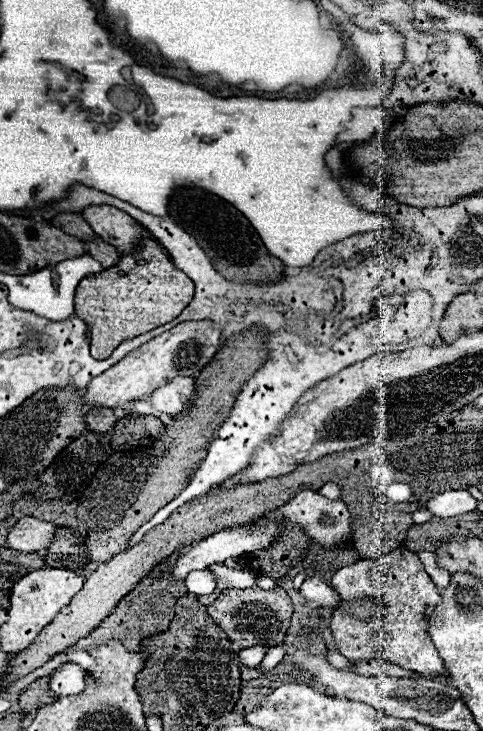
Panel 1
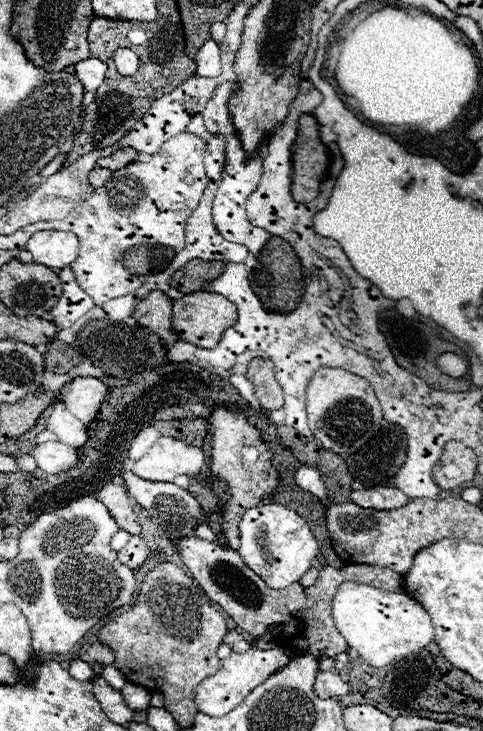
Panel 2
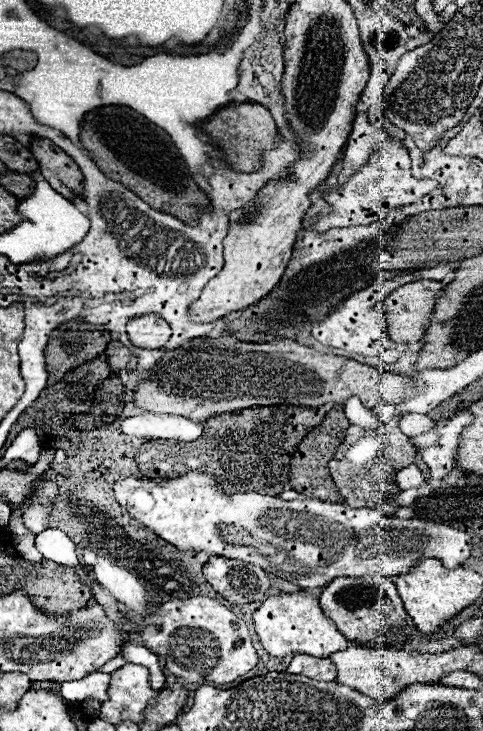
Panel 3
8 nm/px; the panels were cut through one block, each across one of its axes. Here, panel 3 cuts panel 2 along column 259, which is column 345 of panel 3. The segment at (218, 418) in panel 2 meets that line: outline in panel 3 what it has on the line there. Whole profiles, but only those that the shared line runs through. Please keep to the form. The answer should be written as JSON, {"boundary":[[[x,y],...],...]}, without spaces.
{"boundary":[[[394,416],[390,424],[380,422],[376,432],[366,432],[360,426],[348,426],[344,432],[342,444],[336,448],[332,460],[328,462],[330,476],[342,496],[346,506],[354,508],[376,508],[386,516],[394,516],[400,508],[390,492],[396,492],[398,486],[394,484],[394,474],[414,462],[416,448],[410,444],[410,438],[398,430],[398,420],[402,416]]]}

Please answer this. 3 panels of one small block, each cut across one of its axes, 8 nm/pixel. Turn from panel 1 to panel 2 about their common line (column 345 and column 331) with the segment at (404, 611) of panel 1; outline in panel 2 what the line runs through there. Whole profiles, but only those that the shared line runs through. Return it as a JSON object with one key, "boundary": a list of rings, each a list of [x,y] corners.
{"boundary":[[[196,536],[174,538],[170,542],[180,552],[180,558],[184,560],[188,572],[200,584],[200,588],[206,592],[206,596],[210,600],[218,602],[236,620],[236,624],[240,628],[244,628],[246,632],[250,632],[252,636],[258,638],[260,634],[264,634],[268,630],[270,624],[280,624],[280,636],[278,636],[280,644],[292,648],[298,654],[318,656],[320,650],[324,650],[328,656],[336,656],[340,652],[346,652],[348,644],[336,630],[336,624],[334,624],[332,612],[330,612],[330,604],[332,604],[334,592],[340,586],[340,582],[352,580],[352,582],[374,584],[376,588],[382,588],[382,590],[404,592],[402,576],[398,572],[380,568],[380,566],[370,566],[370,564],[348,564],[342,570],[324,566],[324,568],[320,568],[320,578],[310,588],[302,588],[296,582],[284,590],[274,590],[274,588],[266,586],[260,580],[260,576],[256,576],[234,550],[224,550],[218,544],[196,538]]]}

